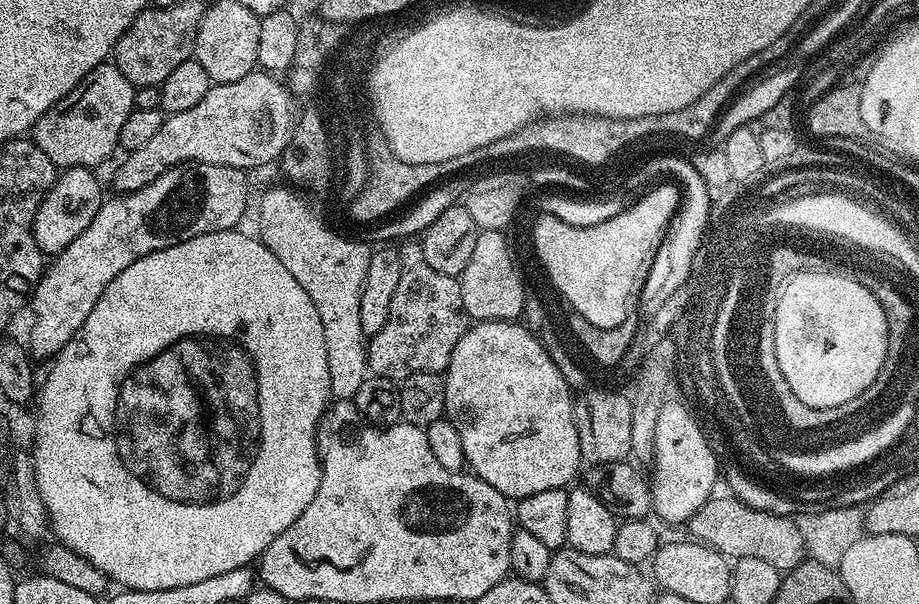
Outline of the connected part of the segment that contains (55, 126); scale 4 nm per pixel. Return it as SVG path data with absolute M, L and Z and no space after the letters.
M115 63L99 64L66 98L62 98L30 129L30 139L54 162L57 169L95 169L112 151L117 151L122 134L122 125L130 118L136 107L136 85L126 79Z

